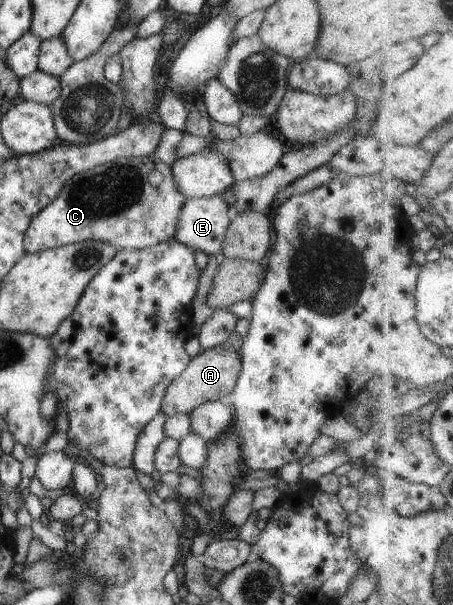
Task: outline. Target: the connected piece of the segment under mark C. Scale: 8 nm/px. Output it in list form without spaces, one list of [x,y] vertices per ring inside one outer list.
[[[153,155],[147,157],[117,158],[113,161],[107,162],[106,164],[92,167],[91,169],[82,171],[81,173],[76,173],[69,181],[67,181],[63,186],[63,189],[60,191],[60,194],[55,198],[55,201],[52,201],[47,207],[44,207],[30,220],[29,227],[26,229],[24,235],[23,249],[27,254],[38,254],[43,251],[43,249],[58,248],[87,240],[97,240],[112,245],[115,249],[118,249],[118,251],[124,249],[142,250],[143,248],[148,248],[161,242],[166,242],[174,237],[175,232],[177,231],[179,212],[183,207],[185,200],[186,197],[175,185],[170,165],[165,164],[161,160],[156,160]]]

